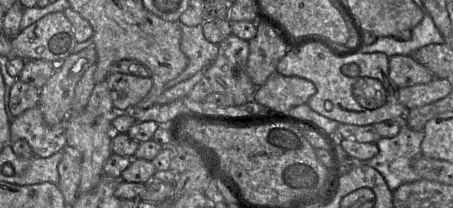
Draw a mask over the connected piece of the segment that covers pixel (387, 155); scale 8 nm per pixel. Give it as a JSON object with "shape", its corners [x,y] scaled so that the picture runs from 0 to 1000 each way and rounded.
{"shape":[[[892,563],[890,577],[883,577],[881,639],[865,663],[839,663],[830,683],[834,740],[806,784],[845,846],[857,904],[868,923],[887,885],[909,880],[929,861],[925,837],[912,813],[912,774],[934,750],[929,740],[934,663],[936,635],[905,620],[894,591]]]}

